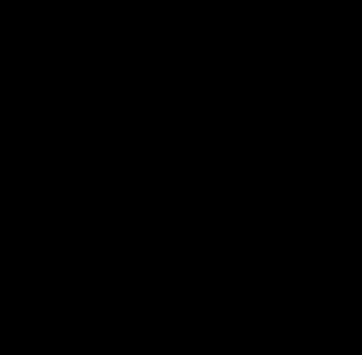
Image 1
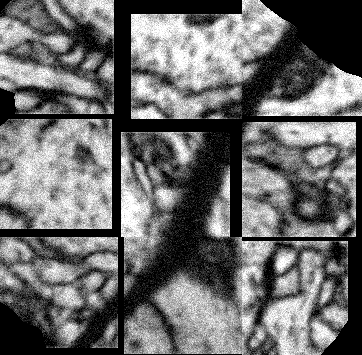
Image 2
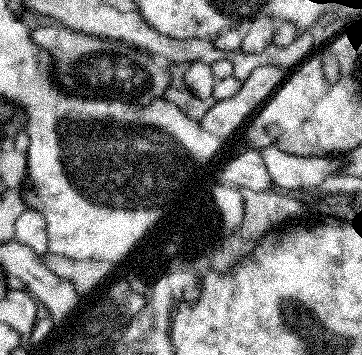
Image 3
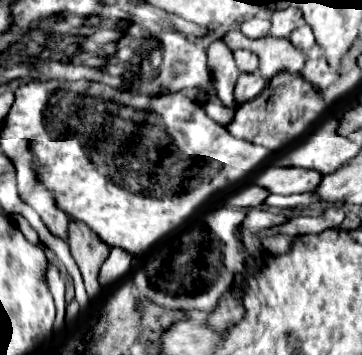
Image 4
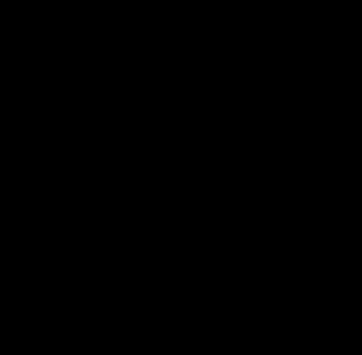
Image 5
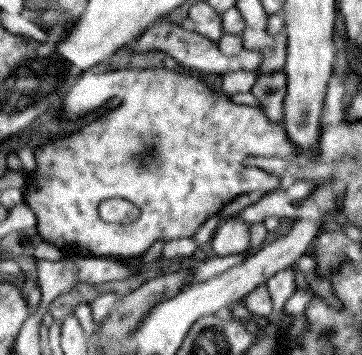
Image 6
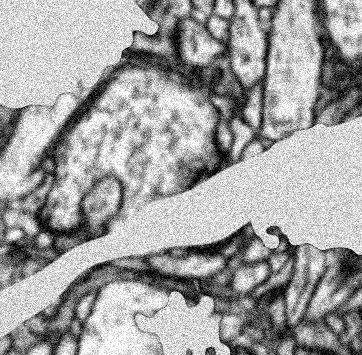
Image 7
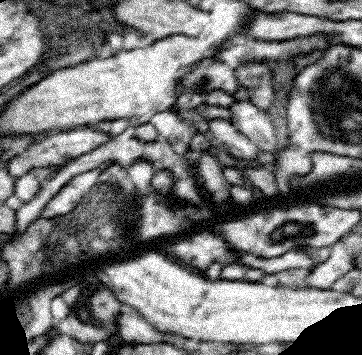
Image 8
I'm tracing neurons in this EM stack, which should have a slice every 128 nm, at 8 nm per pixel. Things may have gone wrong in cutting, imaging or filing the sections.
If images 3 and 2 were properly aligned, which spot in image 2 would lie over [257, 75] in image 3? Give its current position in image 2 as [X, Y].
[70, 246]

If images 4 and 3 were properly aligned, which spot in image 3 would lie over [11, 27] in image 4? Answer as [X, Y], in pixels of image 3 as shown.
[17, 65]

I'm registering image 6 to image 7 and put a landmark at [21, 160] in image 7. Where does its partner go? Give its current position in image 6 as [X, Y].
[23, 162]

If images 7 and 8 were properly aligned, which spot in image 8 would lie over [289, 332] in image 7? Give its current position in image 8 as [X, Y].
[284, 44]

